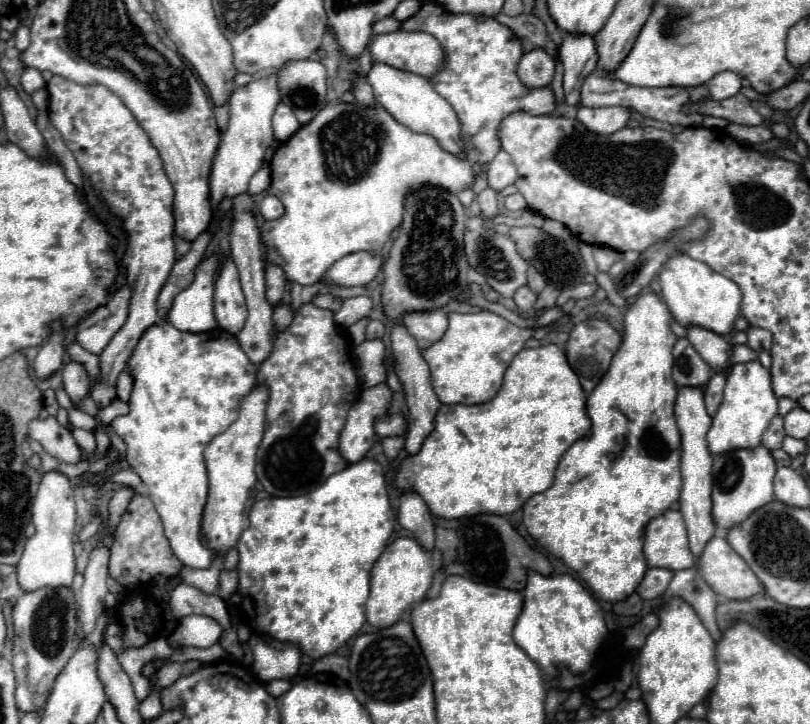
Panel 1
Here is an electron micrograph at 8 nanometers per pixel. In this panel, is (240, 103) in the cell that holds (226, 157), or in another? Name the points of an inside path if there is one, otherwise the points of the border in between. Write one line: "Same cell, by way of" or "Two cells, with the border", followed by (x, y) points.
Same cell, by way of (234, 130)

